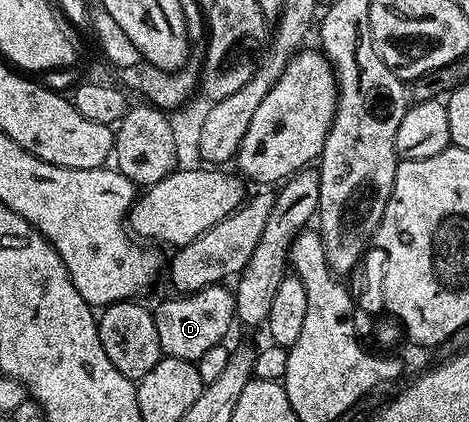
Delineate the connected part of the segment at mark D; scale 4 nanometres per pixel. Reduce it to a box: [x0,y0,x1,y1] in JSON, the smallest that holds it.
[152,284,237,364]

